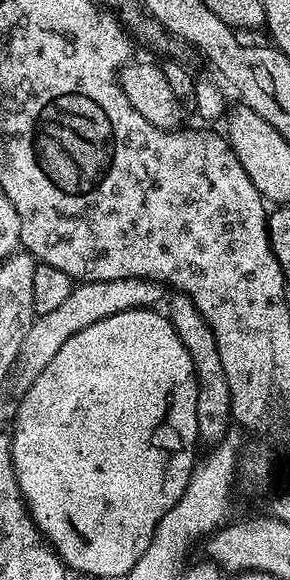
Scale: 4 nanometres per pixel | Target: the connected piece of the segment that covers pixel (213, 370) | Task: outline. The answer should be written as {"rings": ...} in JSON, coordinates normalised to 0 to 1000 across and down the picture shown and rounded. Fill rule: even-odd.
{"rings":[[[610,503],[576,517],[576,543],[590,562],[617,576],[617,583],[645,597],[645,610],[659,610],[666,641],[679,648],[679,695],[672,698],[672,745],[707,769],[748,769],[766,764],[776,743],[797,733],[797,698],[783,645],[769,645],[769,617],[755,617],[755,597],[741,590],[741,576],[728,562],[686,541],[672,521],[645,507]],[[597,510],[597,512],[593,512]]]}

